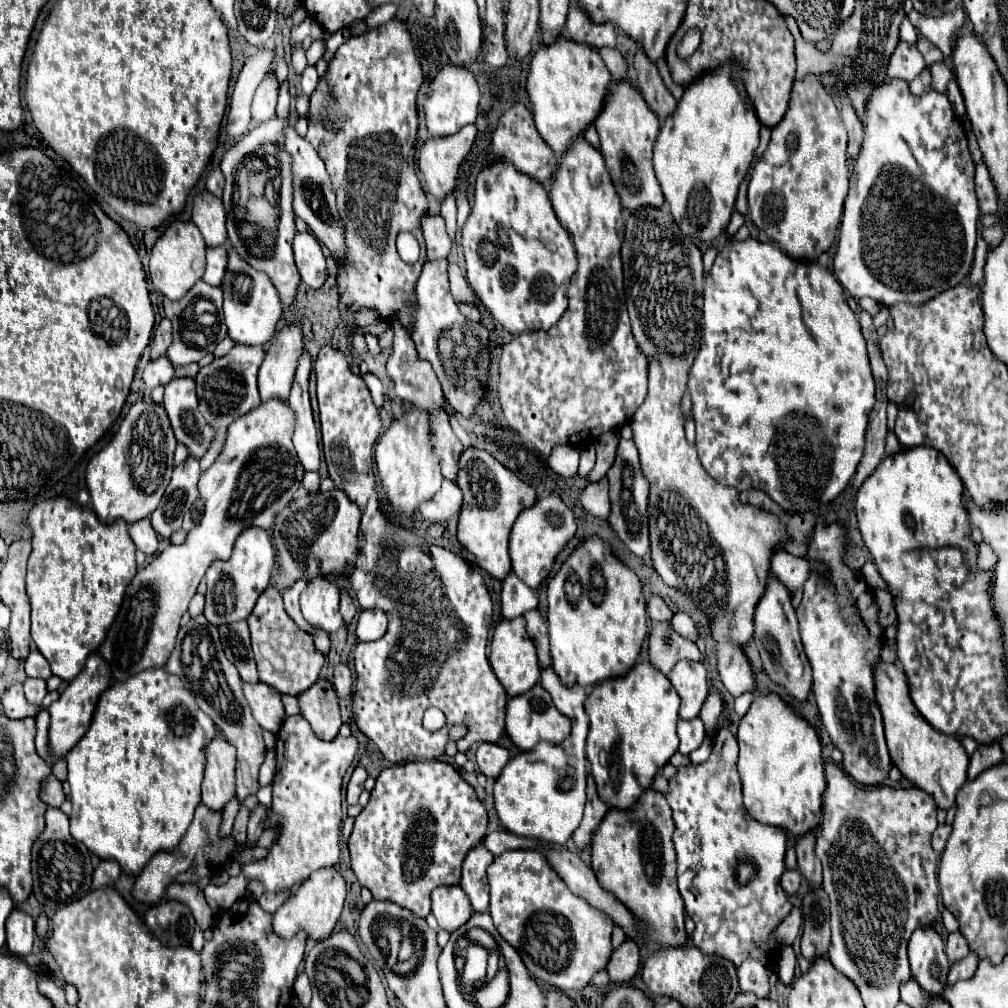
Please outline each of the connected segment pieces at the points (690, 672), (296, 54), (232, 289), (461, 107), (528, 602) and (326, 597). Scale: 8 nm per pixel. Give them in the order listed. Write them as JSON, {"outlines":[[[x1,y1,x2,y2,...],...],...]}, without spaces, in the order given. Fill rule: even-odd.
{"outlines":[[[680,661,668,673,672,687,680,695,680,719,694,719,706,697,708,697,708,681,706,669,702,663,688,663]],[[302,48,292,51,291,63,296,74,301,75,308,65,305,52]],[[230,247,228,269,222,283,222,291,224,291,222,311,224,311,224,321,228,327,228,337,240,345,266,345,274,337,276,325,282,317,282,305,268,275,250,267]],[[452,63,444,65,440,73,430,83,430,93,424,105,426,113,426,125,432,137,446,137,458,133,464,125,474,123,478,115,478,101,480,101,480,89,474,79,474,75,466,67,454,67]],[[510,573,502,583,502,617,514,619,534,607,538,607,536,591,526,587,514,573]],[[316,577,308,583,300,597,302,615,312,625,326,633,338,631,344,621,340,615,340,591,334,583,324,577]]]}

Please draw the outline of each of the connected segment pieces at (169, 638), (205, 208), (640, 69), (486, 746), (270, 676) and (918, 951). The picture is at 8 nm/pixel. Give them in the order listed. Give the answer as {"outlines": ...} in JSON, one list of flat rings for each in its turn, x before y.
{"outlines":[[[280,399,262,403,230,425,222,453,214,465,202,473,198,483,200,497,206,503,200,525,188,533,182,545,168,545,150,565,136,573,114,621,116,627,110,627,106,643,96,649,110,665,114,681,128,679,150,667,166,665,176,643,180,619,206,569,218,559,230,559,234,541,246,527,272,527,274,515,294,499,304,477,304,467,294,451,292,433,294,413,288,403]],[[204,191,194,199,192,209,192,221,200,229,200,233,206,239,208,247,220,247,226,243,226,213,222,207,222,201,214,197,212,193]],[[640,49,634,55,634,69,636,69,636,81,638,87,644,93,644,99,648,107,658,115,658,119,668,119,676,111,676,99,672,93,664,87,656,63,652,63]],[[482,743,476,749,476,765,486,777,498,777,508,759,510,759,508,749,496,743]],[[268,587,258,597,258,603,248,617,248,625,258,675,264,683,286,695,300,695,318,681,324,657,314,649,312,637,302,629,298,629,298,625,288,617,288,613,284,611,282,597,274,587]],[[916,929,908,943,908,957,912,977,932,997,940,995,946,987,950,963,944,953,944,941,934,929]]]}

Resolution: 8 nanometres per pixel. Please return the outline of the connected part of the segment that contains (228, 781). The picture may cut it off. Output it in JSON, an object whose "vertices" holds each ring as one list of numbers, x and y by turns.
{"vertices":[[216,731,214,741,206,749,206,773,202,783,202,803,210,811,224,811,226,803,236,795,236,751,226,737]]}

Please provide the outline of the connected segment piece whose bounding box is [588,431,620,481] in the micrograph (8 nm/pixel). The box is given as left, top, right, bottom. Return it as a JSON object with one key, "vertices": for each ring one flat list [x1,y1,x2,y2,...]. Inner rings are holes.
{"vertices":[[608,431,608,433,604,433,598,439,598,443,596,443,596,447,598,447,598,459,596,459,596,465,594,465,592,473,588,475,588,481,600,481,600,479,606,477,610,465,614,463,618,441,620,441,620,437,614,431]]}

